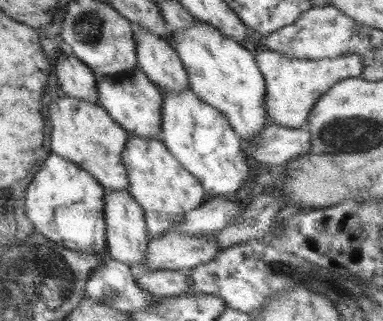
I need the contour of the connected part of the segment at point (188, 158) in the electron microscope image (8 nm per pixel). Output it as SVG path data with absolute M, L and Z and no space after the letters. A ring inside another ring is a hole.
M191 89L164 94L159 138L175 160L201 183L208 197L232 198L250 181L253 166L245 157L241 138L218 109L203 103Z

